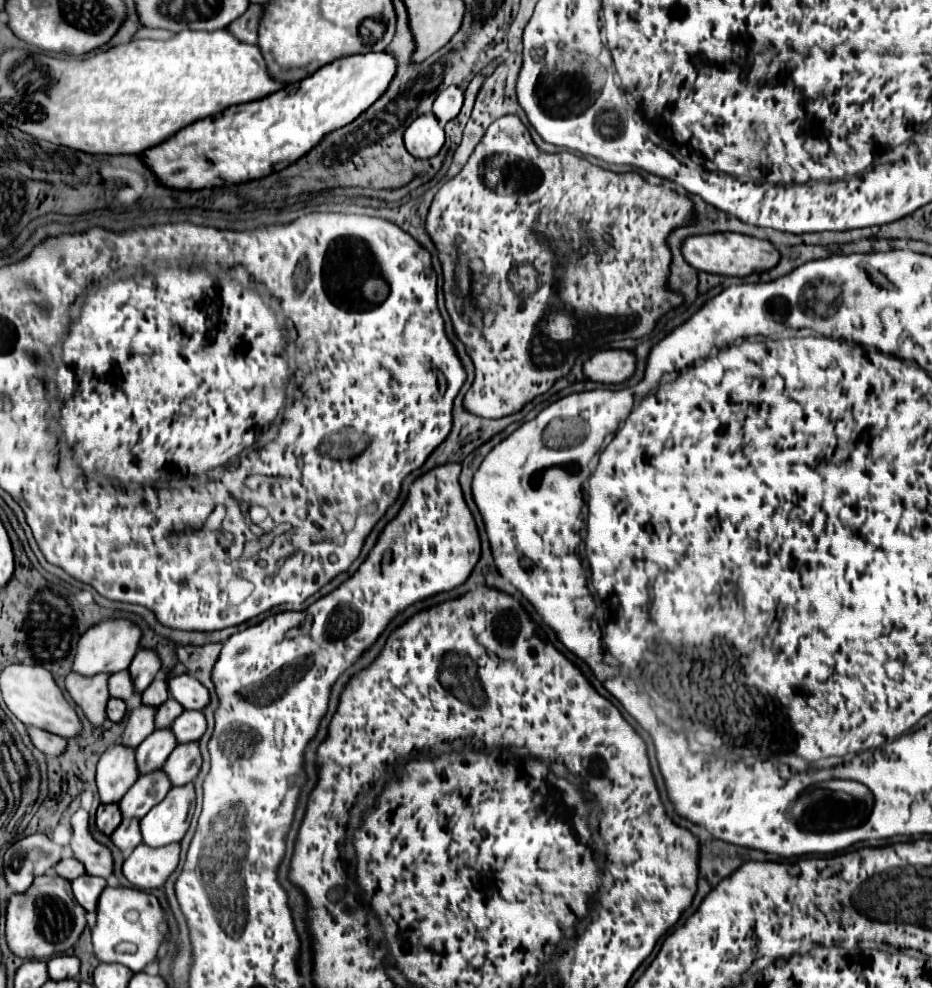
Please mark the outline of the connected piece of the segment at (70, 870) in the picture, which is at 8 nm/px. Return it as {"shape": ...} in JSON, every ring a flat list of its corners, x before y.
{"shape":[[64,858,64,860,60,860,52,870,58,876,66,878,66,880,74,880,74,878,78,878,78,876,84,874,84,866,80,866,80,862,76,862,76,858]]}

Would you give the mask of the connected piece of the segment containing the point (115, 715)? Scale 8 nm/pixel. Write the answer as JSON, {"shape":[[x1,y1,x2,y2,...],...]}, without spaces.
{"shape":[[110,698,110,700,108,700,106,714,108,714,108,718,110,718,112,722,120,722,122,716,124,716,124,712,126,712,126,704,124,704,122,700,118,700,118,698]]}

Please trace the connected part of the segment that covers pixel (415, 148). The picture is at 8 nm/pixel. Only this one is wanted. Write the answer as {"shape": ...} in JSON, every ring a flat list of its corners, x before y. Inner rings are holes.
{"shape":[[434,114,416,118,404,132,406,148,416,158,432,158,444,146,444,128]]}

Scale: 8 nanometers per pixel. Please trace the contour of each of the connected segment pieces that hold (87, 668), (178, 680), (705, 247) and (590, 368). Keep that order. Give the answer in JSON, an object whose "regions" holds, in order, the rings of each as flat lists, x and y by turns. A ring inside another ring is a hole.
{"regions":[[[104,620,82,634,76,644,76,654,72,662,72,672,80,676,96,676,96,674,114,674,126,670,138,652,140,630,128,620]],[[190,674,168,678,168,694,182,704,184,710,202,710,208,702,208,690]],[[736,232,690,236,682,242,680,250,682,250,684,260,696,270,710,272,710,274,724,274,724,276,740,276,740,278,744,278,752,272,770,270,778,262,778,252,770,242,758,240,758,238,752,238,746,234,736,234]],[[600,350,582,364,588,380,602,384,618,384,634,374,636,360,630,350]]]}

